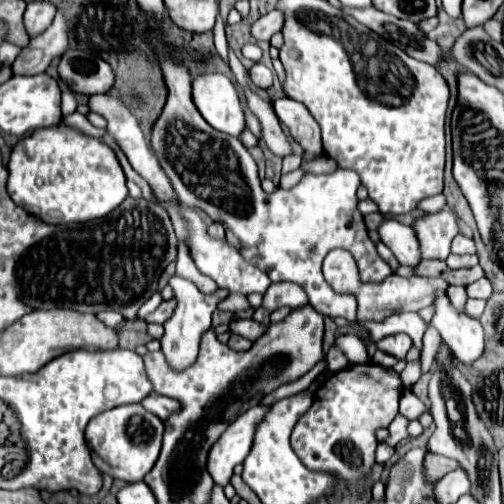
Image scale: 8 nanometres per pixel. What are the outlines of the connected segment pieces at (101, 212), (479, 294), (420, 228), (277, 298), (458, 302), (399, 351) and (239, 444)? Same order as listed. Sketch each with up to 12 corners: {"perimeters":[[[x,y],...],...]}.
{"perimeters":[[[65,123],[11,149],[9,197],[53,225],[129,195],[113,149]],[[483,277],[468,285],[469,298],[488,299],[493,292]],[[449,205],[413,227],[423,259],[447,259],[459,233]],[[289,281],[271,283],[263,307],[275,311],[307,305],[303,287]],[[447,287],[447,297],[459,311],[467,301],[465,287]],[[405,333],[377,341],[377,349],[405,359],[411,339]],[[269,407],[239,415],[211,447],[207,471],[225,487]]]}

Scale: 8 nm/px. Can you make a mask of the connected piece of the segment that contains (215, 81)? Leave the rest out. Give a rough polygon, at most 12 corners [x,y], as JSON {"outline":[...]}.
{"outline":[[227,75],[193,79],[199,113],[239,137],[245,115]]}

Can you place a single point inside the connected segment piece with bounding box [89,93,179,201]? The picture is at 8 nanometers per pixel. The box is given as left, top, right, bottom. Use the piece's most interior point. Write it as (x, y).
(121, 124)

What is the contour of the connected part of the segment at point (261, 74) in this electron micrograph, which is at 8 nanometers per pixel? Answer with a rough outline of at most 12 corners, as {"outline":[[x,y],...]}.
{"outline":[[261,63],[249,69],[253,85],[269,89],[273,85],[273,69]]}

